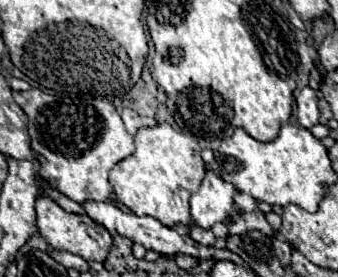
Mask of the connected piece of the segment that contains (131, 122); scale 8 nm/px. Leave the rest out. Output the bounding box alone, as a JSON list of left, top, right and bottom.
[121,109,143,135]

